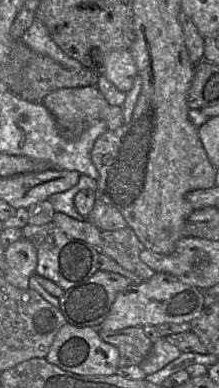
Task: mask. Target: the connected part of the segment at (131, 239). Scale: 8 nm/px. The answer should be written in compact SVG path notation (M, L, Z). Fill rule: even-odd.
M130 227L115 231L102 231L101 237L100 252L114 259L123 268L142 277L144 281L150 279L156 273L140 259L140 253L145 247Z

